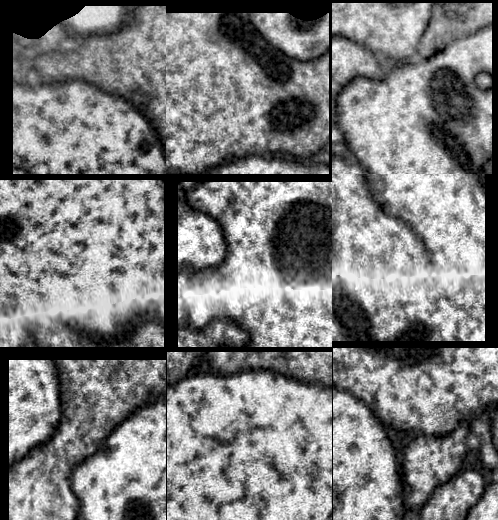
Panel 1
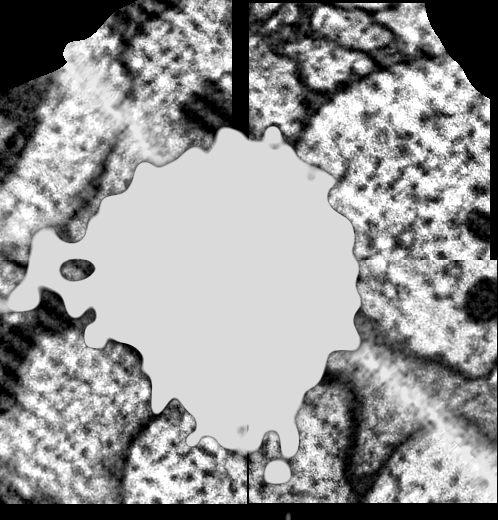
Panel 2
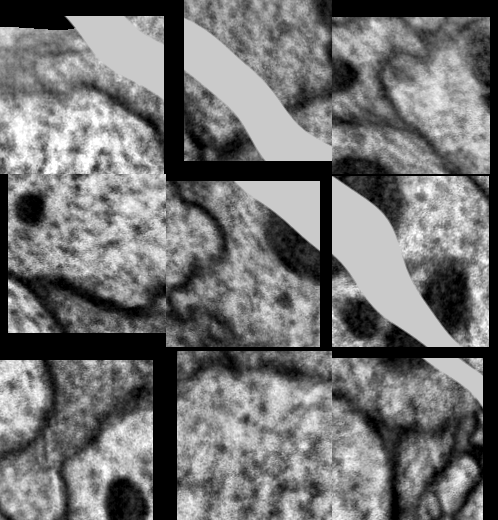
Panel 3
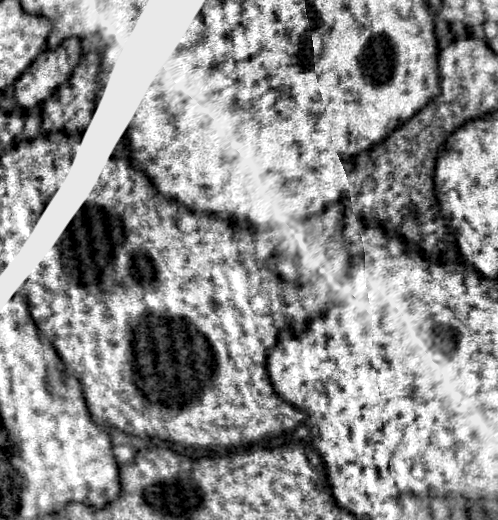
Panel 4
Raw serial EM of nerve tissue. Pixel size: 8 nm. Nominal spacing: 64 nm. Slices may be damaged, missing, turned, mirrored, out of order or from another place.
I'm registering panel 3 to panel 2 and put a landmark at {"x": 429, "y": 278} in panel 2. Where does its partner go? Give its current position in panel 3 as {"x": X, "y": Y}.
{"x": 189, "y": 453}

